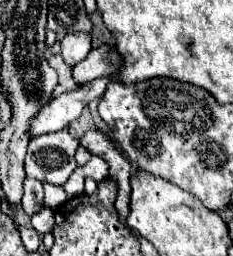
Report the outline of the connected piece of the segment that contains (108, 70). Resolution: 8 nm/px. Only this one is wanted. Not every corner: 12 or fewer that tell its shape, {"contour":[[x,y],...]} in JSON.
{"contour":[[101,45],[73,67],[83,85],[113,75],[121,57],[115,47]]}

